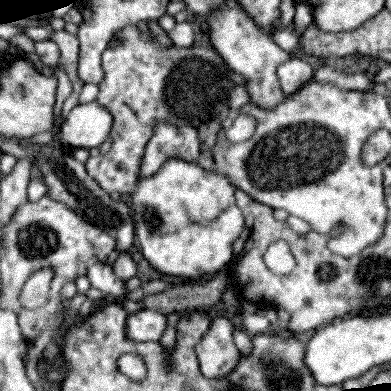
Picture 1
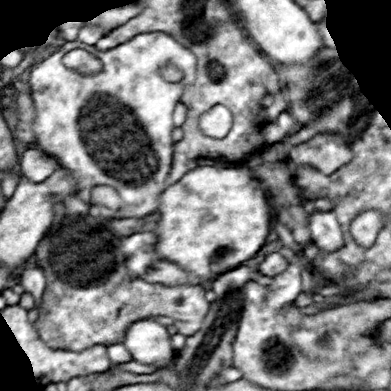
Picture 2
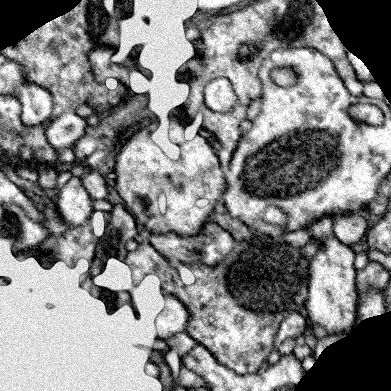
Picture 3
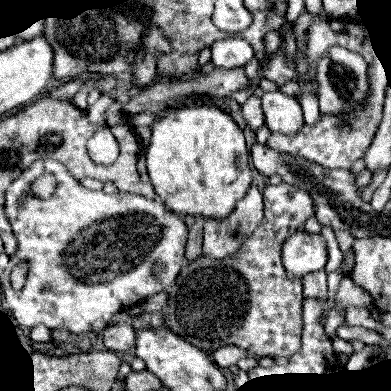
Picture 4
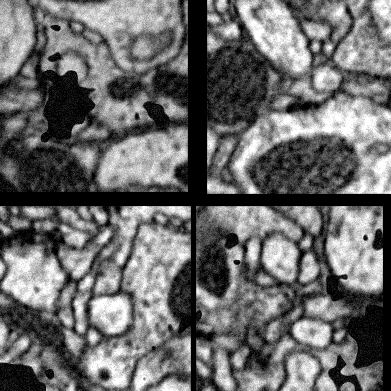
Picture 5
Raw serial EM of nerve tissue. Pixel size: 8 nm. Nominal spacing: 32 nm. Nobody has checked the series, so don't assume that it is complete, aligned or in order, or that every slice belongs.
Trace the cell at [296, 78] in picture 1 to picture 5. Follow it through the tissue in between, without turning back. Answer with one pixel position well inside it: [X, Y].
[326, 77]

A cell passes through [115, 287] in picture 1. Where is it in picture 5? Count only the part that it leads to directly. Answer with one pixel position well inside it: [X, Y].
[280, 255]

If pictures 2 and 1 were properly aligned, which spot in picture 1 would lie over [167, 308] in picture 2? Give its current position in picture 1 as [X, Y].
[117, 153]

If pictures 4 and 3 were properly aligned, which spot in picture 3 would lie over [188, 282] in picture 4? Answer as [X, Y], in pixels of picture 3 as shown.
[264, 247]

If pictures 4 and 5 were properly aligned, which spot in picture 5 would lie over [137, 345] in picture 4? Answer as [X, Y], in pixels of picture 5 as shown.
[310, 67]

